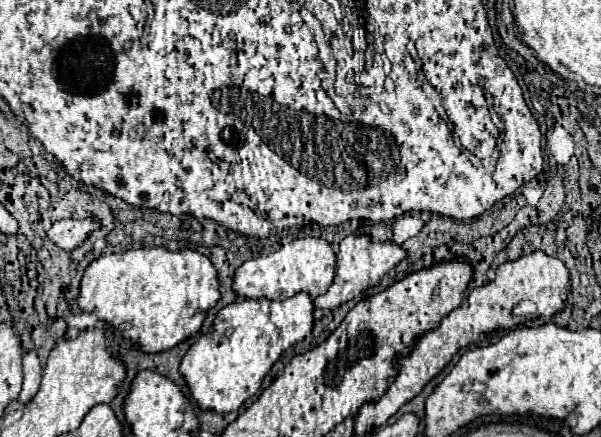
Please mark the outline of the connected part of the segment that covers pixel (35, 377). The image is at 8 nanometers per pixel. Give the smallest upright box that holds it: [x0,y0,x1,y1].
[19,350,42,402]

